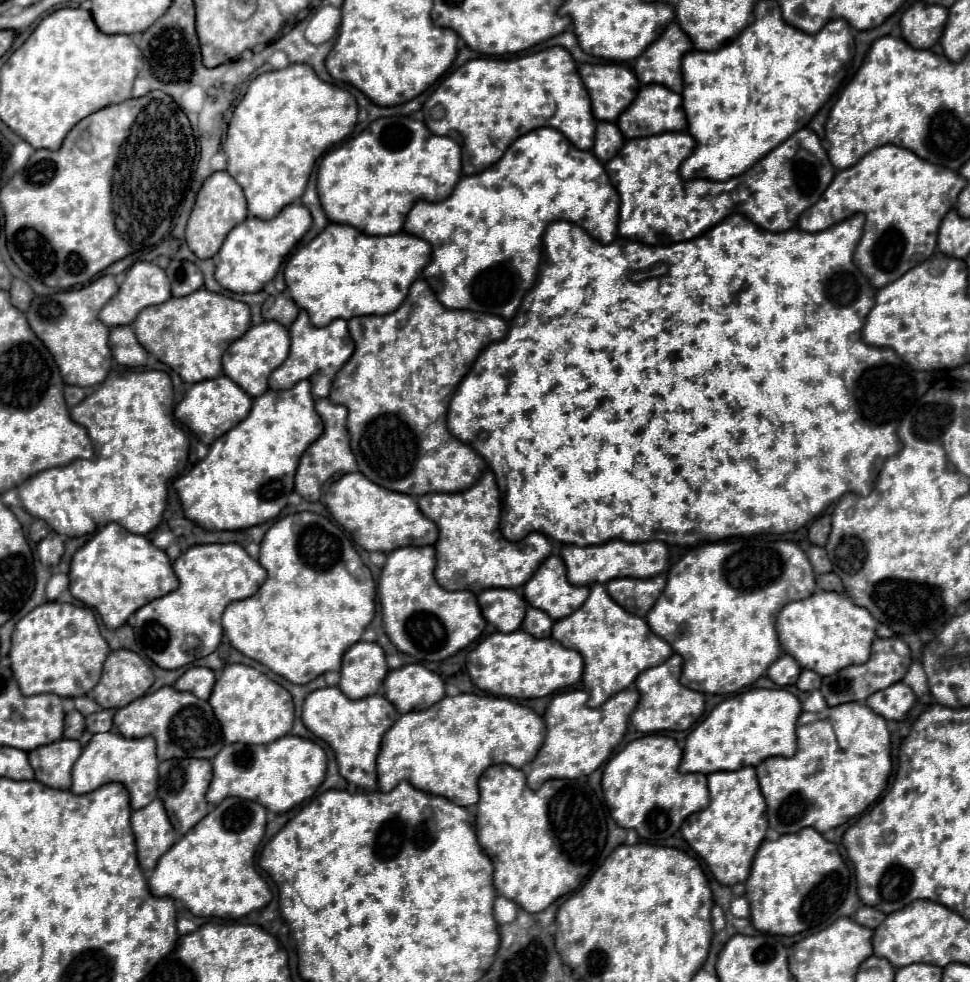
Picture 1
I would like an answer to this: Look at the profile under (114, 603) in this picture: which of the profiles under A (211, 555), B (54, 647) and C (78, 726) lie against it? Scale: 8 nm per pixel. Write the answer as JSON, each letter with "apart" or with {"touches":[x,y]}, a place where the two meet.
{"A":{"touches":[162,595]},"B":{"touches":[96,614]},"C":"apart"}

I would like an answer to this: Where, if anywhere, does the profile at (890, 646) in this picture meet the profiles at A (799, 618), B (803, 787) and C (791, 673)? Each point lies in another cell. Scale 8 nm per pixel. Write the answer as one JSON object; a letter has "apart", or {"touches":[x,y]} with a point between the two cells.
{"A":{"touches":[853,664]},"B":{"touches":[846,702]},"C":"apart"}

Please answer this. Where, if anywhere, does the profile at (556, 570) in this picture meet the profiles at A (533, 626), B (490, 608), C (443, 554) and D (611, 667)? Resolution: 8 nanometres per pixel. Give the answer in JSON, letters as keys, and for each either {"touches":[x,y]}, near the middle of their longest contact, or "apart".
{"A":{"touches":[542,610]},"B":{"touches":[524,597]},"C":{"touches":[535,571]},"D":{"touches":[577,608]}}

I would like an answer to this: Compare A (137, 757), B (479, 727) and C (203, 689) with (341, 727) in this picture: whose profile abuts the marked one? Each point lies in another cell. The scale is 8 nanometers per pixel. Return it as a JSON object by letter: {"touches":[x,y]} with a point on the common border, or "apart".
{"A":"apart","B":{"touches":[379,752]},"C":"apart"}

